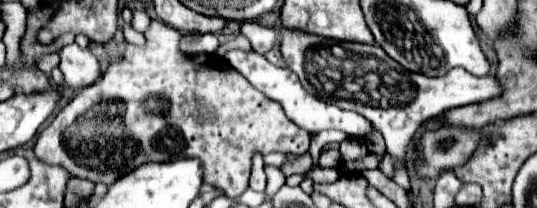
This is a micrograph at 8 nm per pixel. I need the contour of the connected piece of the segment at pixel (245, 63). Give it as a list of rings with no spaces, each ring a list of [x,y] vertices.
[[[232,49],[224,55],[224,59],[236,67],[236,71],[240,71],[258,91],[262,91],[266,97],[270,99],[276,99],[286,115],[302,129],[314,133],[314,131],[322,131],[322,129],[340,129],[340,131],[346,131],[350,137],[362,137],[364,133],[370,131],[370,123],[358,115],[356,111],[344,111],[340,107],[336,107],[334,103],[326,103],[314,95],[310,95],[308,91],[304,91],[304,87],[300,85],[298,77],[288,71],[288,69],[280,69],[276,65],[272,65],[264,55],[256,53],[256,51],[240,51],[240,49]]]

